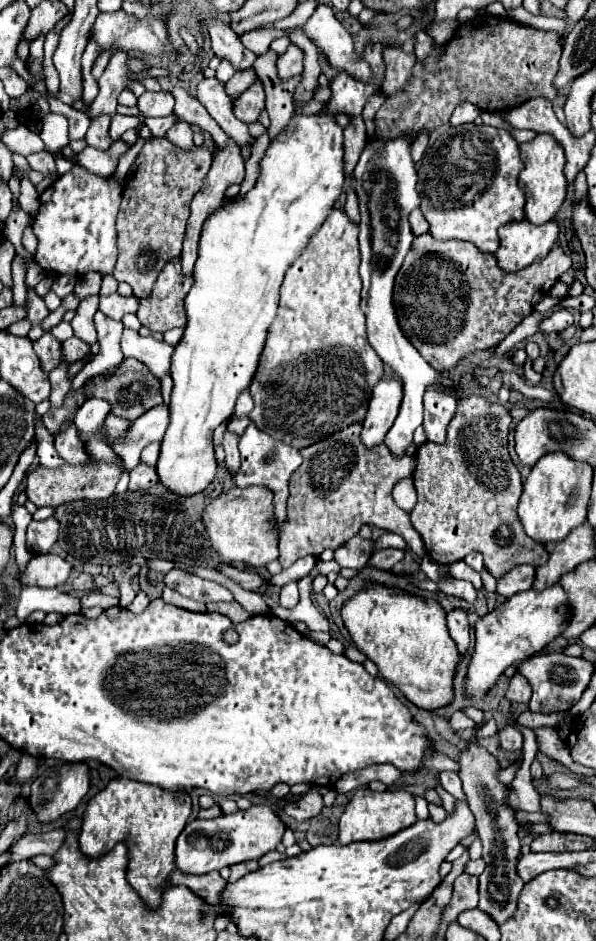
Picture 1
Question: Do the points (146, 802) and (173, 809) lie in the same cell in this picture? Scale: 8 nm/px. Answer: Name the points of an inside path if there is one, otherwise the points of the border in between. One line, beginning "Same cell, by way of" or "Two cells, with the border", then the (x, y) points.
Same cell, by way of (160, 803)

